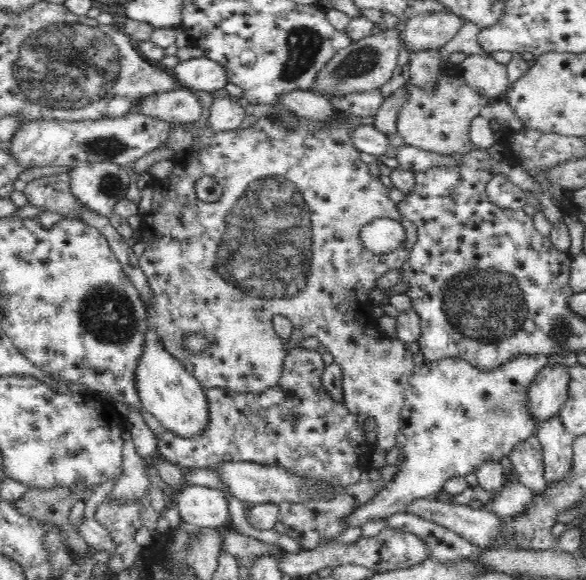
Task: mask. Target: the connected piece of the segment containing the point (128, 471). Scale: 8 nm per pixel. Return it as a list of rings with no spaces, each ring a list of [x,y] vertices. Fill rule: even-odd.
[[[133,440],[123,441],[122,454],[122,474],[114,483],[109,496],[122,499],[142,498],[151,485],[145,472],[145,460],[135,448]]]

